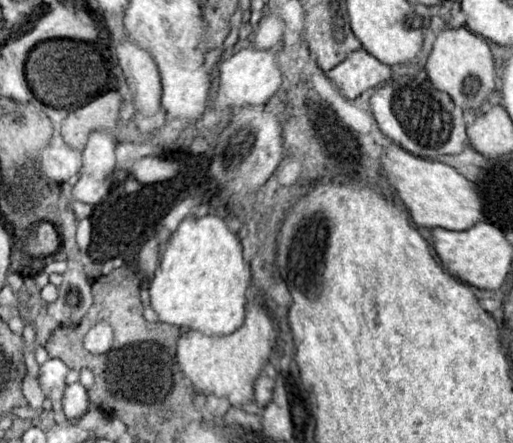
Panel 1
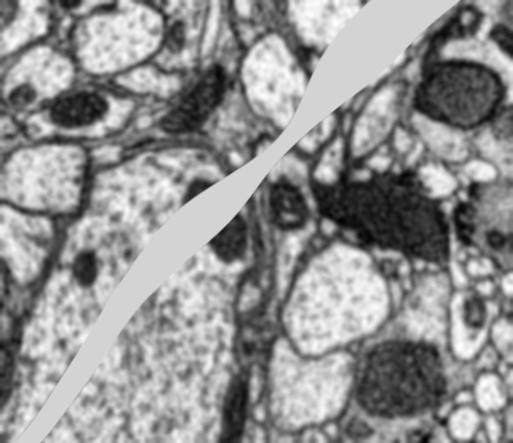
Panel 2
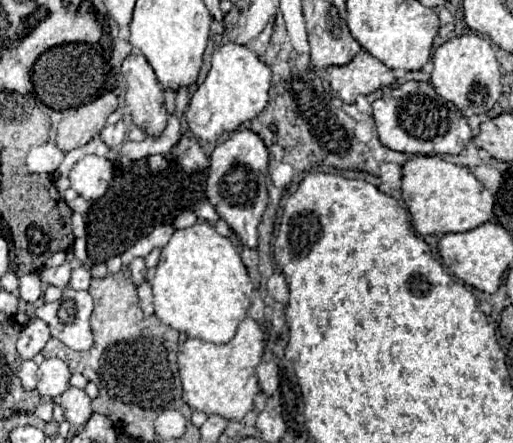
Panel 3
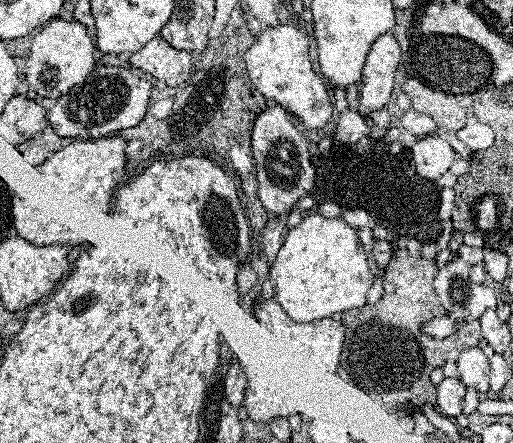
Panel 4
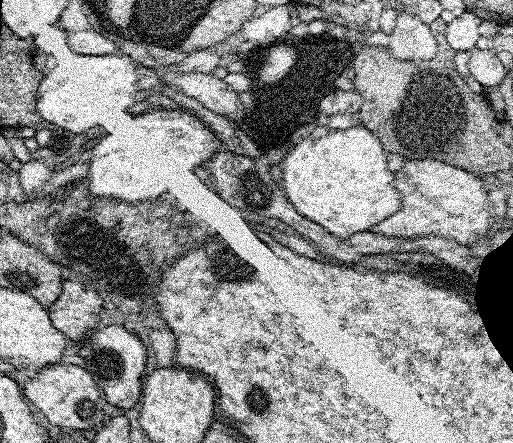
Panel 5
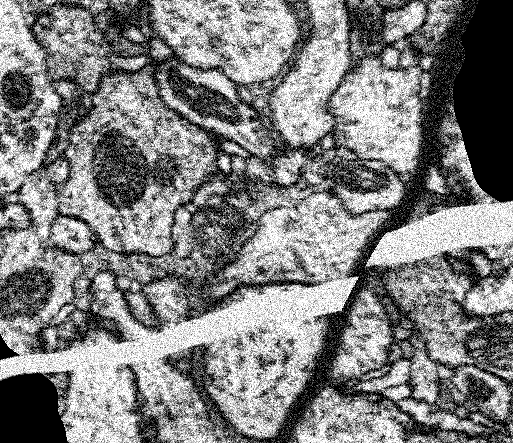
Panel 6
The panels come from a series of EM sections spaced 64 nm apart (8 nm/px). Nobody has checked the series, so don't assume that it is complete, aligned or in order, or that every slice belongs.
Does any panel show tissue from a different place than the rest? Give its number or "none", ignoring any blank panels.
6

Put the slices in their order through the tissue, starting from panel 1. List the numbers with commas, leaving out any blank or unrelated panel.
1, 4, 3, 2, 5

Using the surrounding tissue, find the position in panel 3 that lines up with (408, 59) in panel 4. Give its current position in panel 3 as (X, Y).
(113, 69)

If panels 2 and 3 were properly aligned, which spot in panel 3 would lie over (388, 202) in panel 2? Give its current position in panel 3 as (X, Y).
(135, 194)

